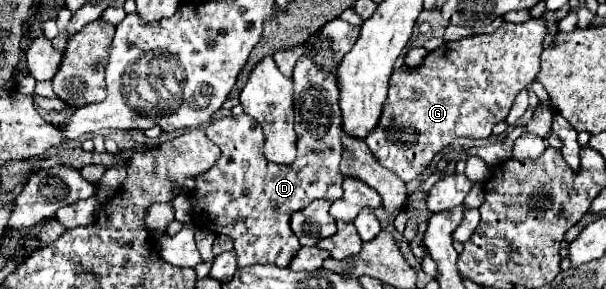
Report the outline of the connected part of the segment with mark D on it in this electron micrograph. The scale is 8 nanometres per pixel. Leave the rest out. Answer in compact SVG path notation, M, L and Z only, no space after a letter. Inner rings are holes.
M331 20L321 28L321 40L329 40L331 42L331 50L333 50L333 66L317 66L317 62L313 60L311 52L313 52L313 44L307 46L307 54L303 54L297 64L295 64L295 72L293 72L293 86L295 86L295 128L297 128L297 158L291 166L279 166L279 164L271 164L265 160L263 156L263 130L259 126L257 120L249 118L247 114L239 114L239 116L231 116L231 118L221 118L211 122L205 128L205 134L211 142L215 142L221 150L221 158L201 176L195 178L195 190L191 200L191 218L193 218L193 226L195 228L207 228L213 234L225 234L233 240L233 252L237 254L237 266L245 268L251 264L277 264L281 268L287 268L293 254L297 254L297 250L301 248L299 240L295 238L291 226L289 226L289 218L293 212L301 210L303 206L307 206L309 202L317 200L317 198L325 198L329 202L335 202L337 198L341 198L343 188L343 174L339 172L339 162L341 162L341 154L343 154L343 144L341 144L341 110L339 110L339 88L337 88L337 80L335 80L335 66L341 62L343 52L341 46L351 48L353 42L357 42L359 38L359 28L351 26L345 20Z

